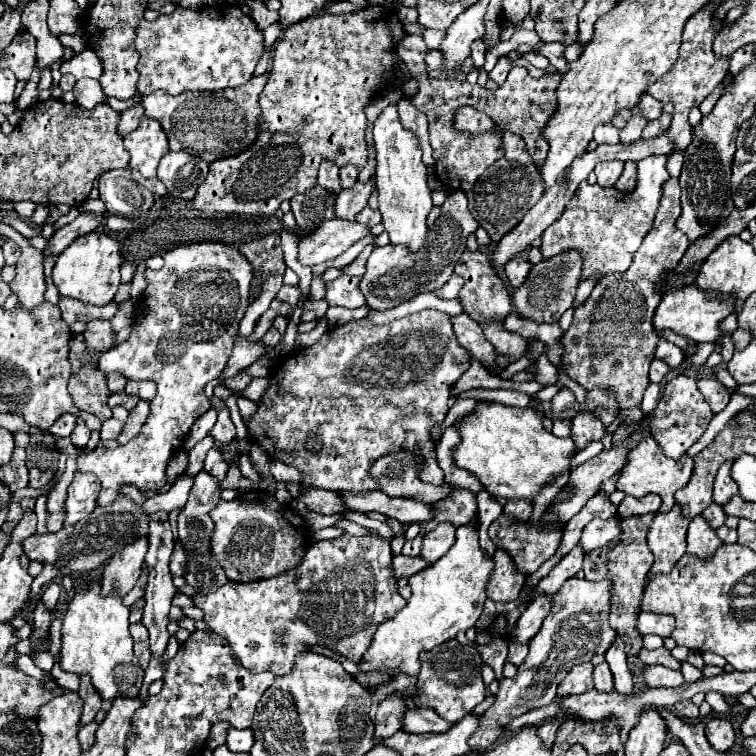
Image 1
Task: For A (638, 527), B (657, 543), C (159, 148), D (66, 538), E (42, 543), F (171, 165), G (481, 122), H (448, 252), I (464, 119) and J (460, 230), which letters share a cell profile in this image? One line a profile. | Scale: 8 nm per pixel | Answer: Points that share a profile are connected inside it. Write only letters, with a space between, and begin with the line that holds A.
A
B
C
D E
F
G I
H J

